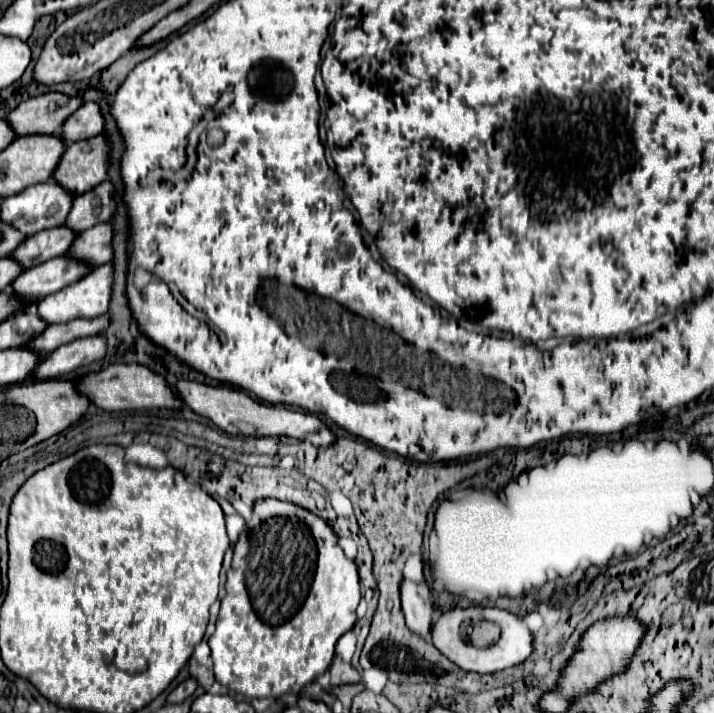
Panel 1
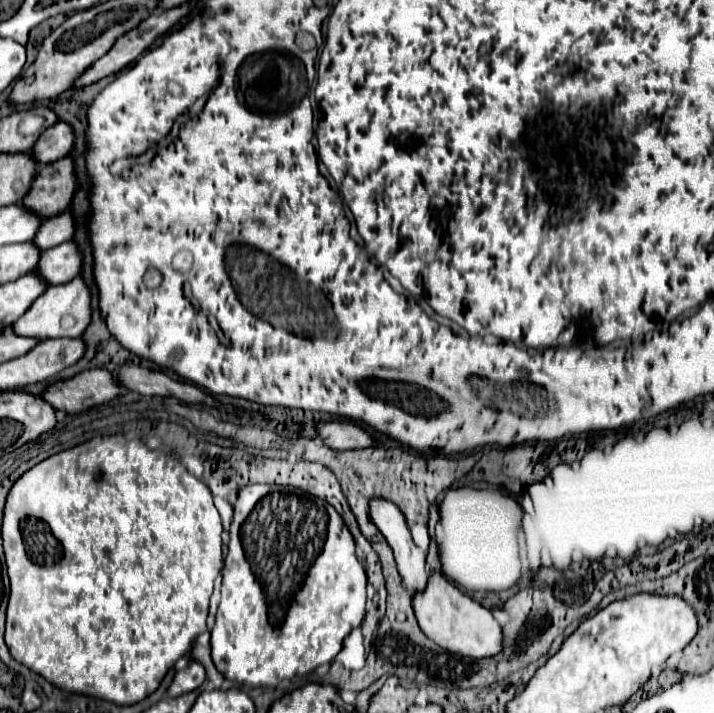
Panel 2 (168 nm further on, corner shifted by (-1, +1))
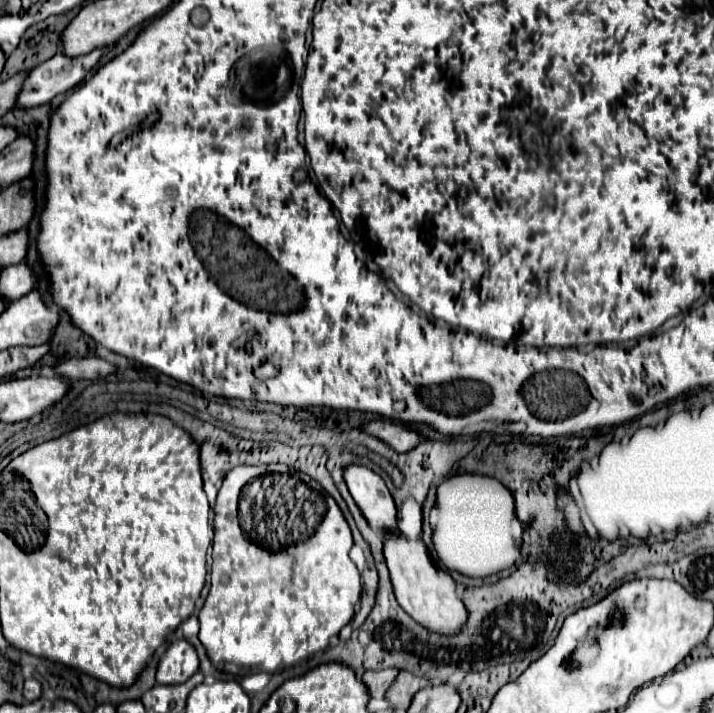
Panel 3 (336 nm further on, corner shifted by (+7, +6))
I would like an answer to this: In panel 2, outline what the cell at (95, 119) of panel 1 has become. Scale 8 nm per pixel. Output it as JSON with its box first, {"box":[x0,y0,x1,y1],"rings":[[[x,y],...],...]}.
{"box":[31,122,73,164],"rings":[[[57,122],[39,136],[39,140],[31,150],[31,156],[37,164],[51,164],[59,158],[65,158],[71,148],[73,148],[73,130],[69,128],[69,124]]]}

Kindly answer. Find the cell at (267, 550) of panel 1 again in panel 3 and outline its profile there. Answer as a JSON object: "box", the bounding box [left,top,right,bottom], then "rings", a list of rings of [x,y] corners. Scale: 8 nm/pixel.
{"box":[199,465,361,677],"rings":[[[245,465],[231,469],[217,495],[213,529],[211,591],[199,611],[199,641],[207,649],[207,657],[217,671],[243,677],[289,667],[329,647],[331,637],[339,635],[353,619],[355,603],[361,593],[361,577],[355,563],[349,559],[349,549],[353,545],[351,529],[335,499],[309,475],[293,471],[287,465]]]}

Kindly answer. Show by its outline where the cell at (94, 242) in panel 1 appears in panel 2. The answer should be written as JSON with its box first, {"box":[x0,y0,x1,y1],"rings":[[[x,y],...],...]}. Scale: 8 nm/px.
{"box":[37,242,81,286],"rings":[[[73,242],[59,244],[51,250],[41,252],[41,262],[37,262],[37,274],[49,286],[65,284],[79,276],[81,270],[81,256]]]}

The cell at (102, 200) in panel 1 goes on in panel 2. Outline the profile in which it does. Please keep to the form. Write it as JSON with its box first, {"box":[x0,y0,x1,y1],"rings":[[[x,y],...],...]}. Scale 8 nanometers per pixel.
{"box":[31,212,73,250],"rings":[[[63,212],[59,216],[53,216],[45,222],[41,222],[35,238],[31,240],[39,250],[49,250],[57,244],[63,244],[73,238],[73,218],[69,212]]]}

